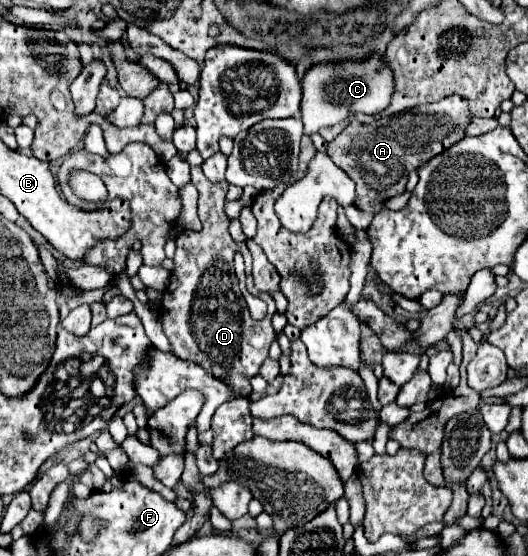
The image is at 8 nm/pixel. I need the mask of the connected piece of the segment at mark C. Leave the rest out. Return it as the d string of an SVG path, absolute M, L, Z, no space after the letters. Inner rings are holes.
M370 57L366 61L346 61L340 65L316 65L306 71L302 79L302 123L304 133L312 135L318 133L320 127L332 127L340 121L348 121L354 113L366 113L374 115L388 107L392 91L394 91L394 79L392 71L384 67L382 57Z

